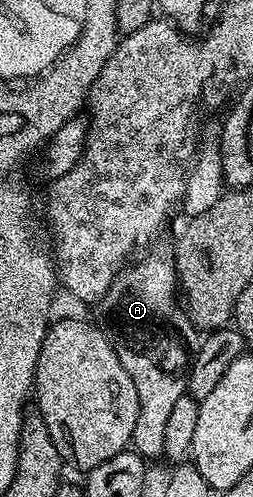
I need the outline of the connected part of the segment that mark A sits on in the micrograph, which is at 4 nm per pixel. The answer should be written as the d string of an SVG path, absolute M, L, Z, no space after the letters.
M147 256L136 268L130 268L120 271L101 301L101 327L106 332L107 339L111 341L117 358L121 358L121 366L125 366L129 378L133 378L133 386L137 386L139 421L131 435L134 451L144 458L159 458L163 456L165 446L165 422L173 405L177 403L177 398L181 398L187 392L187 370L193 356L192 349L187 349L187 335L193 332L193 325L180 301L179 304L175 301L177 277L175 265L168 257L166 260L163 256Z

